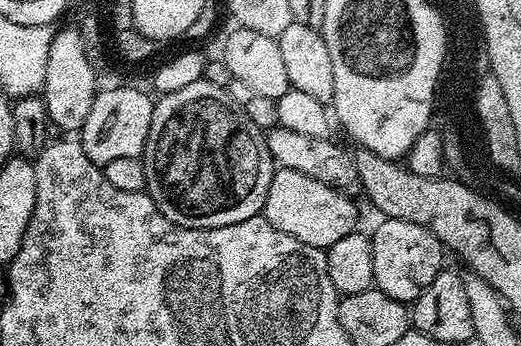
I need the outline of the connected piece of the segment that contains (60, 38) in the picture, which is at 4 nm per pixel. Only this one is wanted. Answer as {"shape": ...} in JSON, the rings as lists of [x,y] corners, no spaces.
{"shape":[[[73,26],[56,30],[49,49],[49,60],[46,63],[41,90],[41,96],[46,103],[48,122],[54,128],[57,126],[73,133],[82,130],[99,90],[96,76],[98,77],[98,74],[88,59],[80,28]]]}

